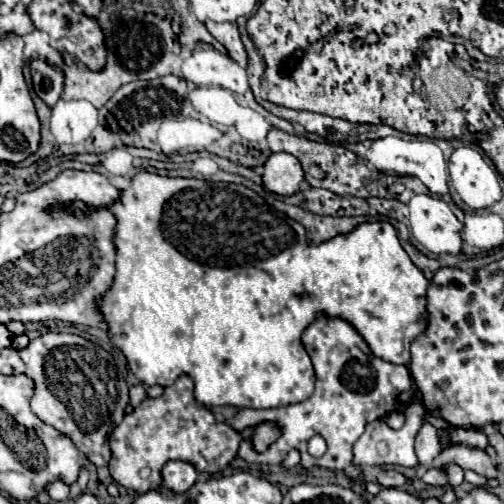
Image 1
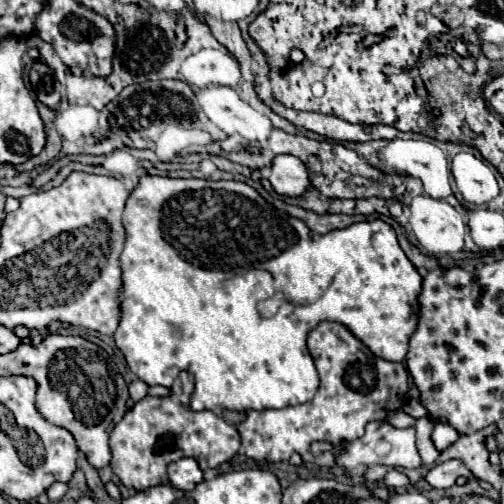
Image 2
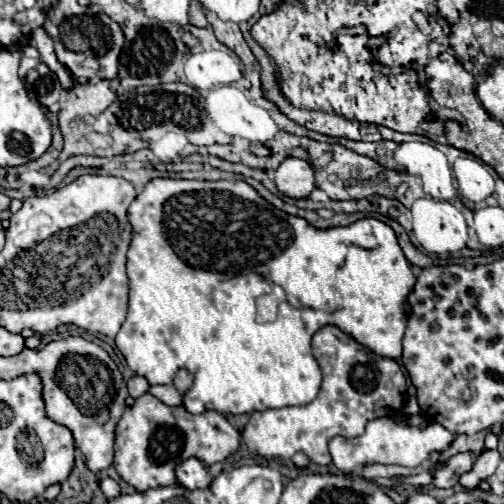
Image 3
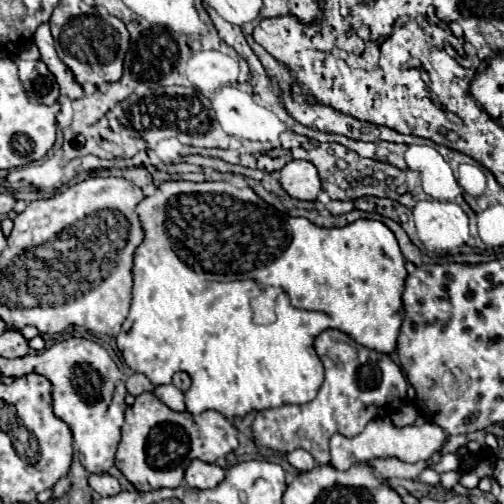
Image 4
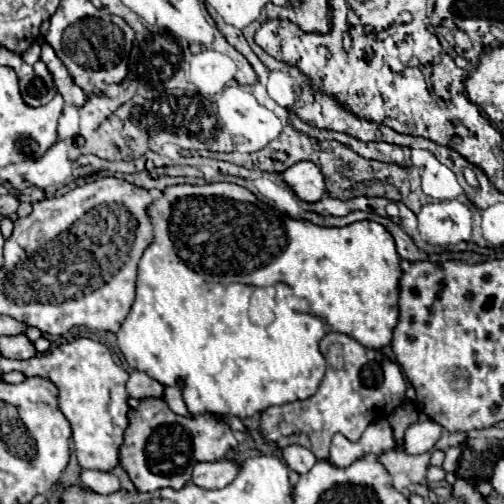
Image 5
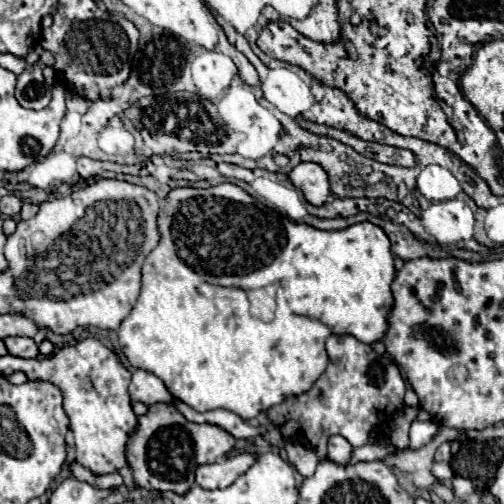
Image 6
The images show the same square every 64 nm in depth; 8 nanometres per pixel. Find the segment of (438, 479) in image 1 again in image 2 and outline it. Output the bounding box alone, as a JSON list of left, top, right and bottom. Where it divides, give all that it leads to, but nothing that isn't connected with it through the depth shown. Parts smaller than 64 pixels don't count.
[424,460,470,488]

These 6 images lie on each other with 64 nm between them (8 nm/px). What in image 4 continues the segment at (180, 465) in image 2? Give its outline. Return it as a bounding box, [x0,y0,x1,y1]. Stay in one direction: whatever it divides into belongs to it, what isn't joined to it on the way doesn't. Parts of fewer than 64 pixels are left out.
[184,460,224,490]

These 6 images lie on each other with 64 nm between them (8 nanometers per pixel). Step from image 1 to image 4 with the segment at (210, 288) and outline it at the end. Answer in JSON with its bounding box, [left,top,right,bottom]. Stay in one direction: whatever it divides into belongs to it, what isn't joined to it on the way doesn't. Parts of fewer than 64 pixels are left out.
[116,180,408,418]

